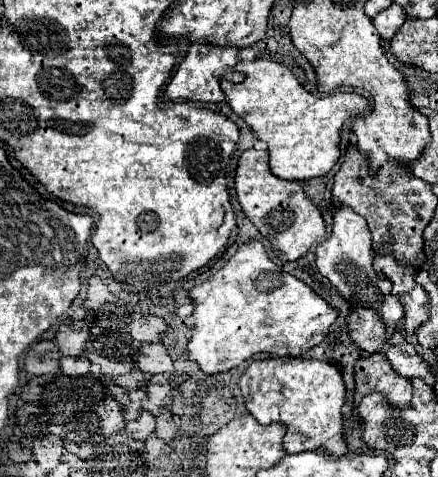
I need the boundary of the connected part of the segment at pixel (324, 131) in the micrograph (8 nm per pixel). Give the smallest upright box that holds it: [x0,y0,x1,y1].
[220,59,370,181]

